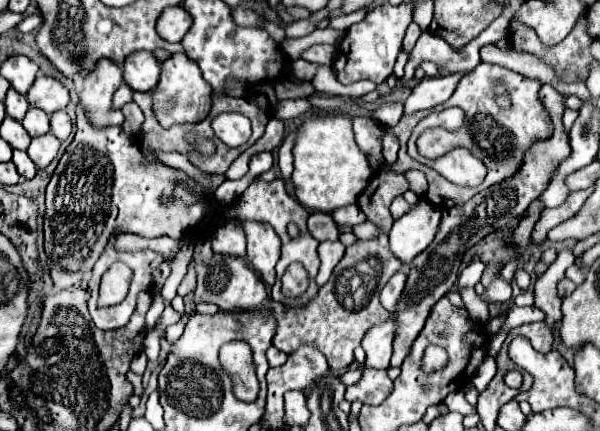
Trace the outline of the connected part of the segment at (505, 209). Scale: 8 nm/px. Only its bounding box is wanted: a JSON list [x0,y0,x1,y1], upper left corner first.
[391,85,571,367]

